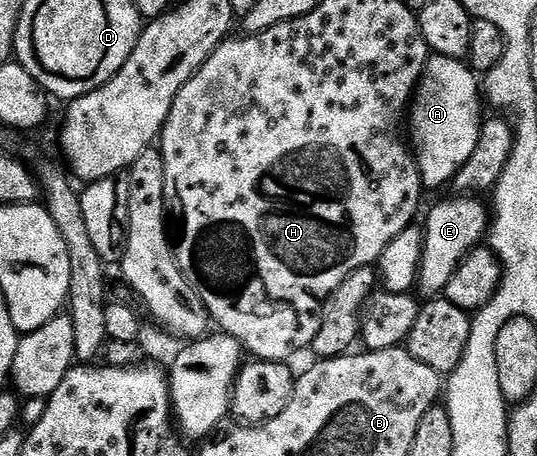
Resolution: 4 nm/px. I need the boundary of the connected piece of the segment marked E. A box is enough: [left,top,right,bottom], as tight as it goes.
[416,195,491,299]

